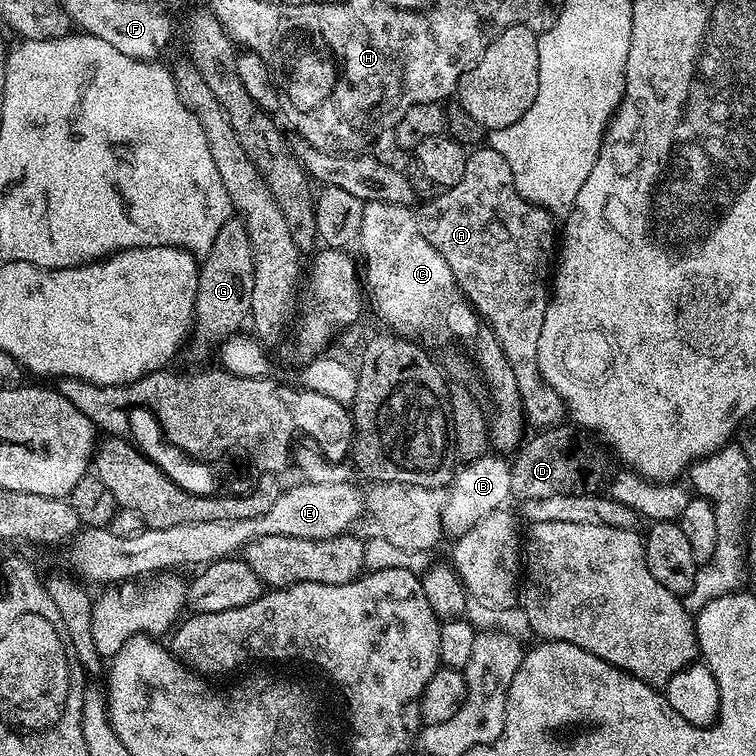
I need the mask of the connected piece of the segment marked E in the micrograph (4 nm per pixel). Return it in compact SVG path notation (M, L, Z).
M329 480L324 483L302 482L300 486L288 487L283 491L278 500L271 506L266 514L254 518L254 530L252 542L266 536L290 536L304 537L307 540L329 540L349 533L354 522L365 513L364 493L361 487L356 488L348 482L336 482Z

